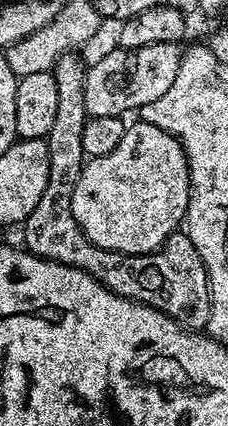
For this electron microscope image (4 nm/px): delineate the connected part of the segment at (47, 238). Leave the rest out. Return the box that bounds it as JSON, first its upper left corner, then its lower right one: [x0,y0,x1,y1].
[23,53,211,332]

